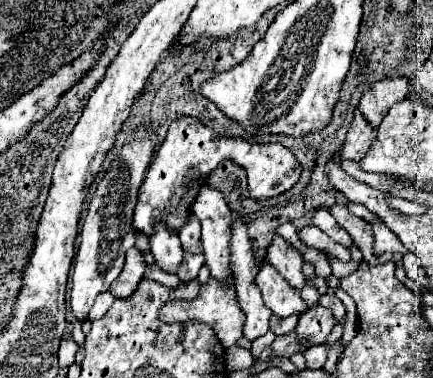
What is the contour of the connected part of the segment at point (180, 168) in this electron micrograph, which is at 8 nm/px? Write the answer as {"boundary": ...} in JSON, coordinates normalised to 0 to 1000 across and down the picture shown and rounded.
{"boundary":[[[425,307],[397,323],[379,381],[370,386],[360,418],[342,439],[337,471],[319,508],[319,540],[309,556],[309,608],[319,619],[346,624],[356,587],[383,587],[393,614],[411,619],[443,566],[448,524],[457,519],[457,492],[476,481],[485,455],[517,423],[540,423],[573,455],[573,503],[591,503],[591,529],[633,524],[665,508],[693,471],[697,439],[679,407],[647,381],[573,381],[554,365],[508,365],[485,339],[476,339],[453,312]]]}

